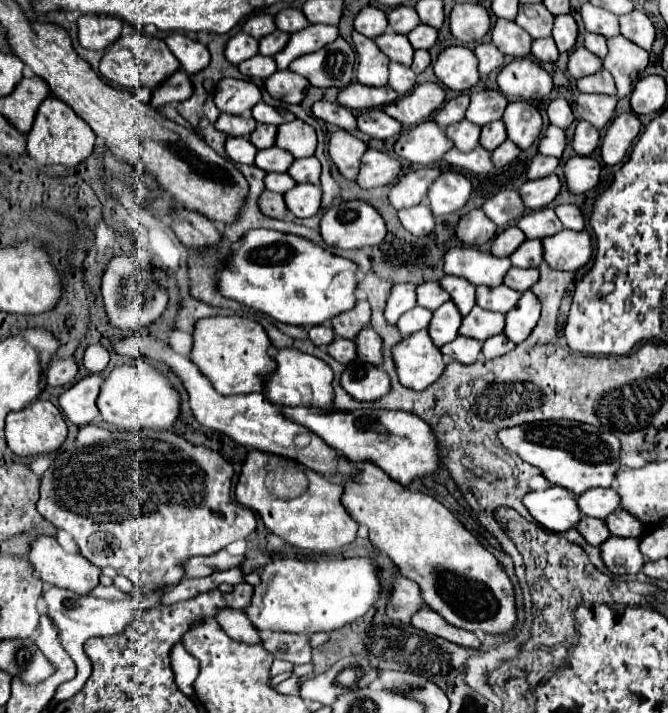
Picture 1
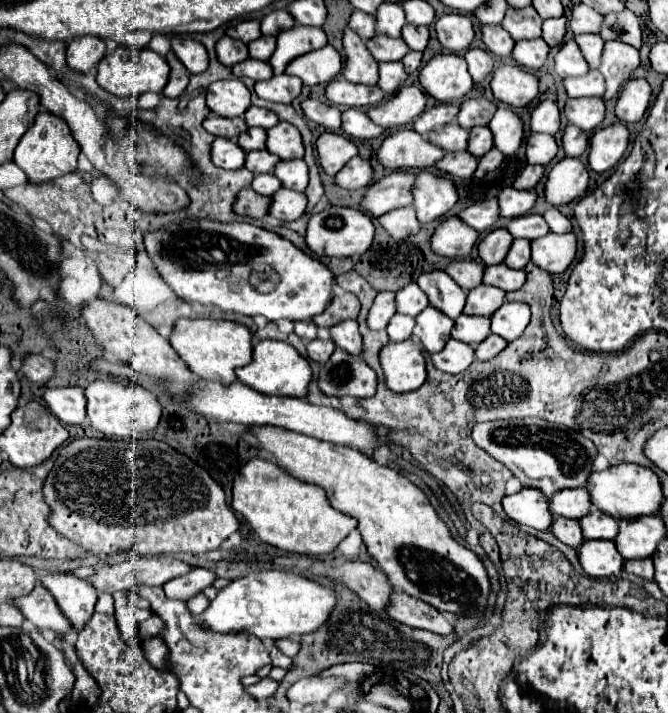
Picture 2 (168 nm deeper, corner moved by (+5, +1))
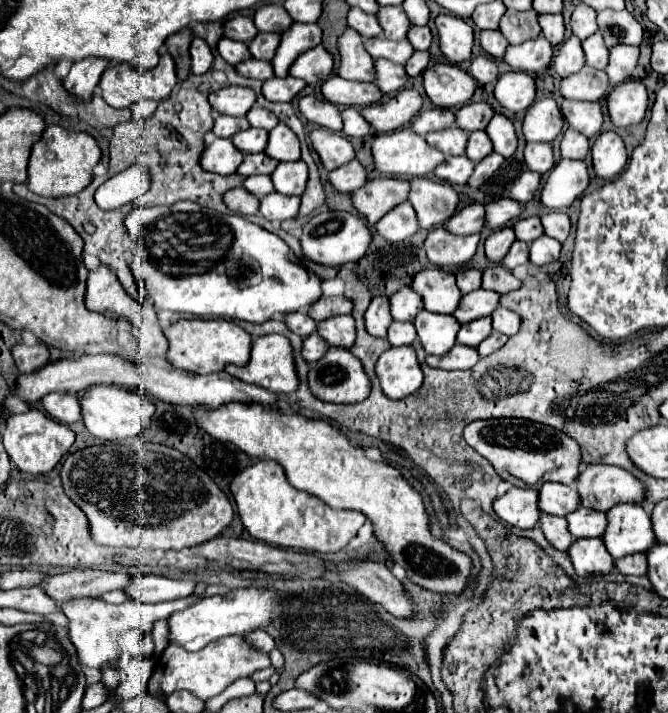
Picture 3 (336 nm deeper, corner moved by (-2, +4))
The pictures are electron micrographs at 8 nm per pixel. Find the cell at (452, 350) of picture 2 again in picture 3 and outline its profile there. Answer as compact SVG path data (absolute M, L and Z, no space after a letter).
M455 344L447 354L443 356L427 356L427 364L433 368L443 368L443 370L469 370L477 364L479 352L473 346L465 344Z

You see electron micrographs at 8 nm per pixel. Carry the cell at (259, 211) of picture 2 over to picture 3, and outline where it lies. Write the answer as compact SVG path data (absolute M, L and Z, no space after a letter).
M235 188L225 194L225 204L235 214L259 214L259 198L245 188Z

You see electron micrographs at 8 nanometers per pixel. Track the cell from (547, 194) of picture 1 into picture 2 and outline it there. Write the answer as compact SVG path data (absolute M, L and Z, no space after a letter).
M506 187L498 195L498 205L500 205L500 217L512 219L512 217L522 217L530 213L536 201L536 191L518 191L514 187Z

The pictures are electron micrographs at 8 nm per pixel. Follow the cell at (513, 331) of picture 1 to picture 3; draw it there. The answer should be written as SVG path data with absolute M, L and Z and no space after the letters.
M499 306L493 314L493 330L505 334L505 336L515 336L521 328L521 316L517 312L511 312L509 308Z

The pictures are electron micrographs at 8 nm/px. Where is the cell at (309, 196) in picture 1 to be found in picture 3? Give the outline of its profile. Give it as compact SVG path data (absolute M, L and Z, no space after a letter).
M273 192L261 200L261 214L269 222L283 222L289 218L295 218L299 212L299 206L301 206L299 196L287 196L281 192Z

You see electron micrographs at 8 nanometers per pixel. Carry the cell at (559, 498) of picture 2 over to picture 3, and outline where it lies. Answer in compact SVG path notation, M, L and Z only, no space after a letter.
M545 482L539 490L539 510L555 516L571 514L581 506L581 498L575 486Z

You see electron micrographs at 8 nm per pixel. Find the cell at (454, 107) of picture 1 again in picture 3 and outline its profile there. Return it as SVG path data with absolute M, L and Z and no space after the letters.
M431 108L421 112L415 120L413 120L413 130L421 136L433 132L433 130L443 130L455 124L455 112L451 108Z

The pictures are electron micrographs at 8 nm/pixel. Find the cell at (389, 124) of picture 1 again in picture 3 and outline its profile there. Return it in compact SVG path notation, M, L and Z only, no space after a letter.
M345 108L343 112L341 112L341 116L343 116L343 132L347 134L347 136L369 136L371 132L373 132L373 128L369 126L369 122L361 116L361 112L359 110L355 110L355 108Z

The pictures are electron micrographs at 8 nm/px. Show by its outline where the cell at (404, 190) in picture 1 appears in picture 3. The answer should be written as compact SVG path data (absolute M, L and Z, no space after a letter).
M375 178L375 180L369 180L363 188L353 192L353 206L357 208L359 214L365 216L369 226L375 226L389 210L393 210L397 204L407 200L409 188L411 188L411 184L401 178Z

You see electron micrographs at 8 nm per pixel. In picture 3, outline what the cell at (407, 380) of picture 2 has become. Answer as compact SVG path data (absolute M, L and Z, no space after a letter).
M391 346L377 360L377 376L383 392L393 398L405 398L419 390L423 372L413 346Z

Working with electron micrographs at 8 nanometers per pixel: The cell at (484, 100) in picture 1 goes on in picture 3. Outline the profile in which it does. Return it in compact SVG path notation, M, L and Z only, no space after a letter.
M467 102L465 106L461 106L455 116L457 116L457 126L467 130L467 132L475 132L475 130L485 130L489 120L493 118L495 110L491 108L491 104L487 102Z

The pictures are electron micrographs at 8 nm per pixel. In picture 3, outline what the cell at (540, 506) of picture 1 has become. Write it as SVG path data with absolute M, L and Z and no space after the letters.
M511 488L505 496L493 502L497 516L517 528L539 526L539 494L533 488Z

